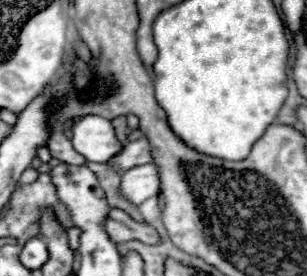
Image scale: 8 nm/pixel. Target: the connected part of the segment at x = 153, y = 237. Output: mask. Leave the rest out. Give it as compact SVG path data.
M112 207L108 217L104 219L104 231L108 233L108 237L112 237L112 241L118 243L126 243L132 239L138 239L146 245L158 245L160 243L160 233L144 223L136 223L126 211Z

